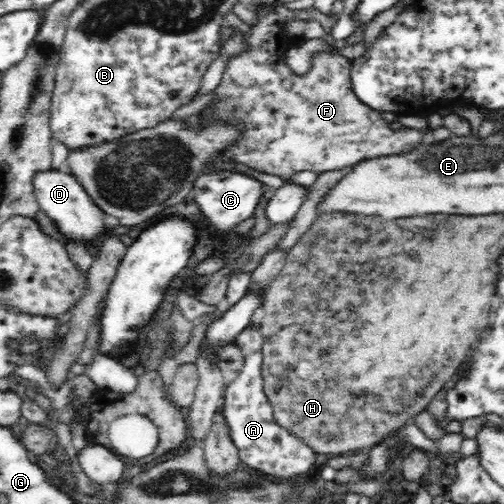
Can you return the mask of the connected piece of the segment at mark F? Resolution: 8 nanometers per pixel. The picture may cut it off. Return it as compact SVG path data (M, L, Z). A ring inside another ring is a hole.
M278 4L269 8L260 9L257 14L258 22L252 26L250 26L251 31L249 34L244 34L240 32L236 28L232 28L230 25L225 24L221 28L221 38L219 41L219 45L221 45L230 35L234 33L240 33L242 37L244 37L244 41L246 41L246 50L242 50L237 54L232 54L228 60L226 60L226 68L224 68L224 74L222 76L222 80L220 84L216 87L214 91L214 100L209 105L214 105L220 107L217 109L218 115L230 115L231 111L236 111L236 114L240 115L245 121L246 127L246 137L238 146L234 149L230 150L231 159L234 162L242 163L246 165L248 168L252 168L255 171L264 172L270 175L276 175L282 177L282 179L288 179L293 175L293 173L297 173L299 171L314 171L315 173L324 173L324 172L332 172L332 170L342 170L342 168L352 168L354 165L360 163L362 159L372 159L378 157L386 157L391 155L398 155L401 153L412 153L415 149L420 148L428 137L431 137L433 129L414 129L414 127L404 127L400 130L392 130L388 121L380 116L380 112L370 108L367 104L364 104L360 101L352 88L351 83L351 60L348 58L339 55L337 53L337 49L328 50L328 51L320 51L312 54L312 57L307 61L312 63L312 66L308 70L306 74L297 75L294 73L290 67L288 67L286 63L286 59L277 59L273 55L271 55L271 51L276 45L276 42L279 38L286 38L287 32L283 29L283 26L291 20L295 20L298 18L292 18L293 10L290 10L286 7L282 7L282 4Z

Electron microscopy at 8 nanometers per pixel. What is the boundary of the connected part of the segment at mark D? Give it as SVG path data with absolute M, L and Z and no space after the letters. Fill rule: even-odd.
M54 169L38 173L33 178L35 200L40 210L44 211L52 219L58 230L78 242L92 244L105 239L106 221L112 220L104 216L101 208L93 201L76 177L71 174L62 174Z

